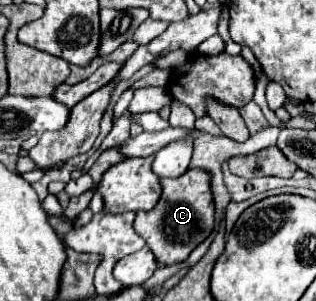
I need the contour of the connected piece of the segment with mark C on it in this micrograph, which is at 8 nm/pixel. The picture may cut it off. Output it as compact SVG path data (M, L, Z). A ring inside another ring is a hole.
M189 169L181 177L161 179L161 199L151 211L141 211L135 217L135 231L145 239L159 265L181 263L189 253L213 231L213 197L209 175L203 169Z

